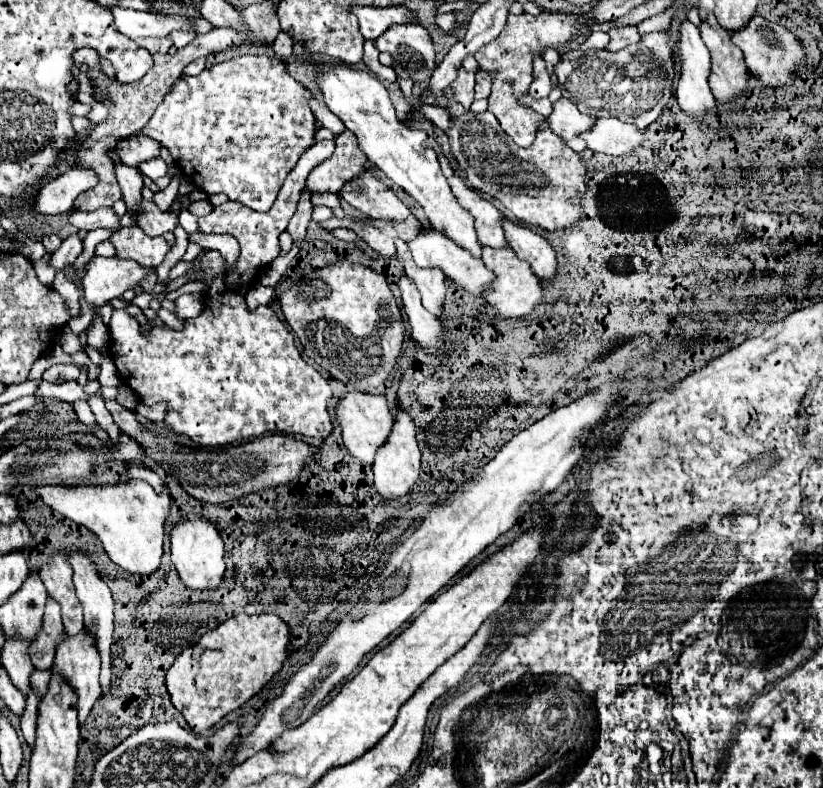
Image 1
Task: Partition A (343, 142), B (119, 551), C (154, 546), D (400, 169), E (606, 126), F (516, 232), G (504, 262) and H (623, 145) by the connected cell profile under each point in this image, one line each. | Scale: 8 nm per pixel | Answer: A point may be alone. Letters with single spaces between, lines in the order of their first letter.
A
B C
D
E H
F
G

